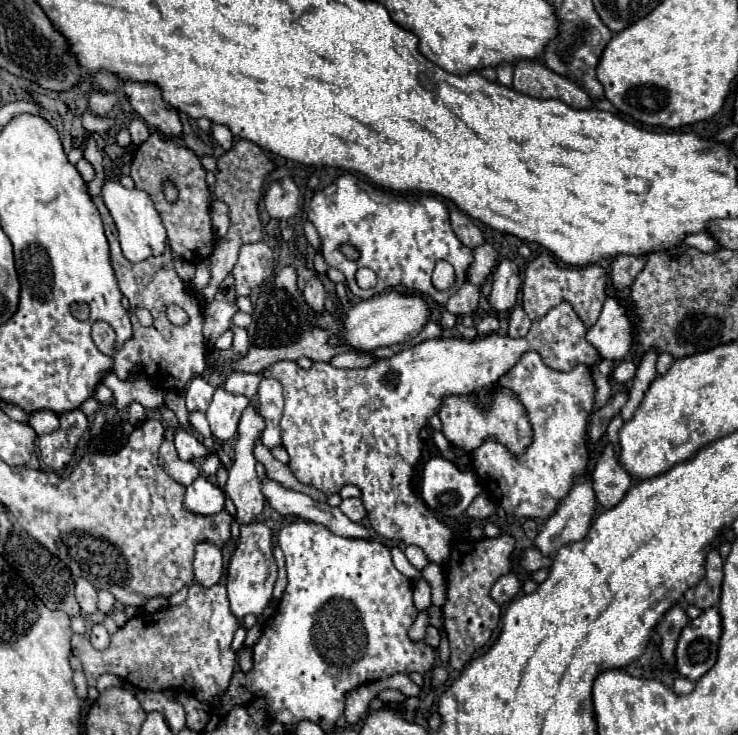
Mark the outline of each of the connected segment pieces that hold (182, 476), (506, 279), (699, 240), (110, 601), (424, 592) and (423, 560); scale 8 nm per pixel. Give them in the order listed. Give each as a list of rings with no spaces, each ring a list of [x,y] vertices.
[[[163,440],[161,448],[159,448],[159,460],[161,460],[161,466],[165,468],[165,472],[183,486],[193,484],[193,480],[199,476],[199,470],[193,462],[183,462],[177,456],[171,440]]]
[[[501,260],[493,272],[493,290],[489,296],[491,306],[497,312],[507,312],[517,304],[517,292],[521,288],[519,268],[511,260]]]
[[[693,234],[693,236],[687,236],[685,244],[693,246],[693,248],[697,248],[701,252],[715,252],[715,250],[719,250],[719,242],[711,234]]]
[[[99,590],[97,594],[99,594],[99,610],[101,610],[103,614],[109,614],[109,612],[115,608],[115,598],[113,598],[113,594],[107,592],[107,590]]]
[[[421,578],[417,584],[415,584],[415,592],[413,592],[413,600],[415,600],[415,606],[419,610],[425,610],[431,606],[431,586],[425,578]]]
[[[409,546],[409,548],[405,550],[405,556],[409,558],[409,562],[411,562],[417,570],[423,570],[423,568],[429,564],[427,556],[425,556],[425,554],[423,554],[423,550],[421,550],[421,548],[417,548],[417,546]]]

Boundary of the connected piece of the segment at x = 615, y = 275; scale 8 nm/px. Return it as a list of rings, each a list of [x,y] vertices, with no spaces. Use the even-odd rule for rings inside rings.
[[[617,256],[611,262],[611,286],[615,290],[623,290],[633,284],[635,276],[643,270],[645,256]]]

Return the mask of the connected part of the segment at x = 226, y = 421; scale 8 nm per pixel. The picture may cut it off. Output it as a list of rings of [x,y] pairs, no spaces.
[[[223,388],[215,390],[213,402],[207,408],[207,420],[217,440],[227,442],[237,434],[237,424],[247,404],[249,404],[249,398],[245,396],[235,396]]]

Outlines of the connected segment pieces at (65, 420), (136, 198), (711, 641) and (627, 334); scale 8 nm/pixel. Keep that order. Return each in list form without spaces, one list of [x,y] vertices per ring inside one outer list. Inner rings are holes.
[[[81,410],[65,412],[59,416],[59,420],[61,420],[59,430],[39,438],[41,458],[55,472],[63,472],[67,468],[67,464],[71,462],[71,456],[75,452],[77,440],[89,426],[87,418]]]
[[[105,180],[101,196],[103,196],[103,202],[113,216],[117,230],[119,230],[121,250],[123,250],[127,260],[141,262],[141,260],[147,260],[149,256],[159,256],[163,252],[163,246],[165,246],[163,240],[167,238],[167,234],[165,234],[165,228],[161,224],[161,216],[155,210],[153,200],[149,198],[147,192],[137,190],[137,188],[127,190],[115,180]]]
[[[717,608],[703,614],[683,628],[675,648],[677,674],[689,680],[699,680],[717,660],[721,638],[721,616]]]
[[[615,298],[605,300],[599,320],[587,332],[587,342],[599,352],[599,360],[619,362],[627,356],[633,344],[633,326]]]

